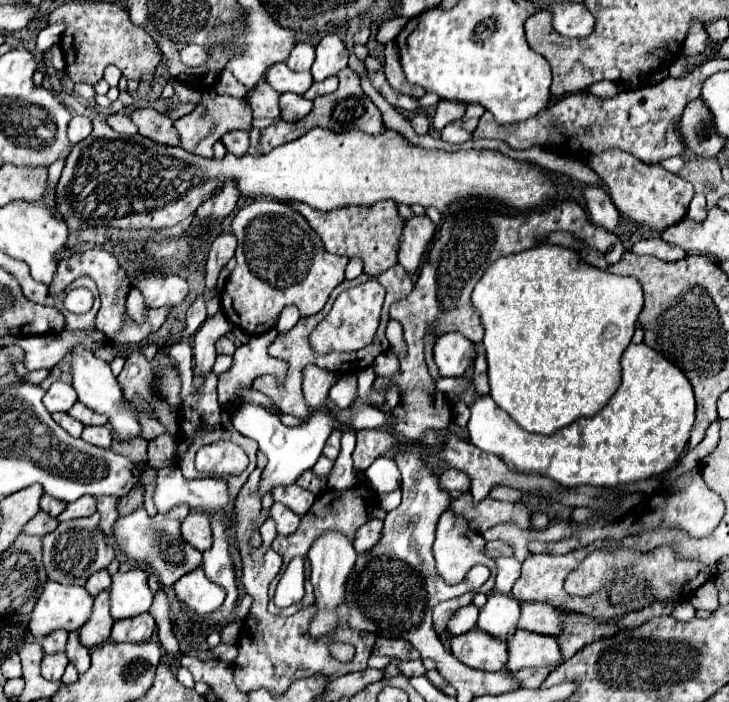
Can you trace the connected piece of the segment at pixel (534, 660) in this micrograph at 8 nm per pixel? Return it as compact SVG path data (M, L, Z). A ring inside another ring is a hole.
M516 630L508 638L508 650L510 650L510 658L506 664L508 670L558 666L562 662L562 650L556 636Z

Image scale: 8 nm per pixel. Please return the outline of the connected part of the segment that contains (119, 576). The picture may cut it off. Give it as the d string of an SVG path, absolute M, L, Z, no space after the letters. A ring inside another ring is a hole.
M132 568L128 572L116 572L110 586L110 604L114 620L134 618L148 612L152 604L152 590L148 588L144 570Z

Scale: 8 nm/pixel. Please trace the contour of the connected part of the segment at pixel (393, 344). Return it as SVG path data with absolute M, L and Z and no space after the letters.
M390 319L386 328L386 337L390 343L390 348L394 353L404 354L406 352L406 344L403 339L403 328L400 322Z

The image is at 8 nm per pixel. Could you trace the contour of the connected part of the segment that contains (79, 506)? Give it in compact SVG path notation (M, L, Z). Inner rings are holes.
M82 496L82 500L76 500L76 502L68 504L68 508L58 516L58 522L74 520L74 518L84 518L84 516L90 516L94 512L96 512L96 498Z

